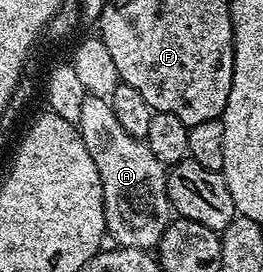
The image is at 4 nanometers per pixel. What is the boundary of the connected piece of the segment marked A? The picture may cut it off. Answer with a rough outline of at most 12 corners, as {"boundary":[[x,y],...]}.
{"boundary":[[87,95],[76,126],[100,173],[109,238],[157,248],[168,168]]}

